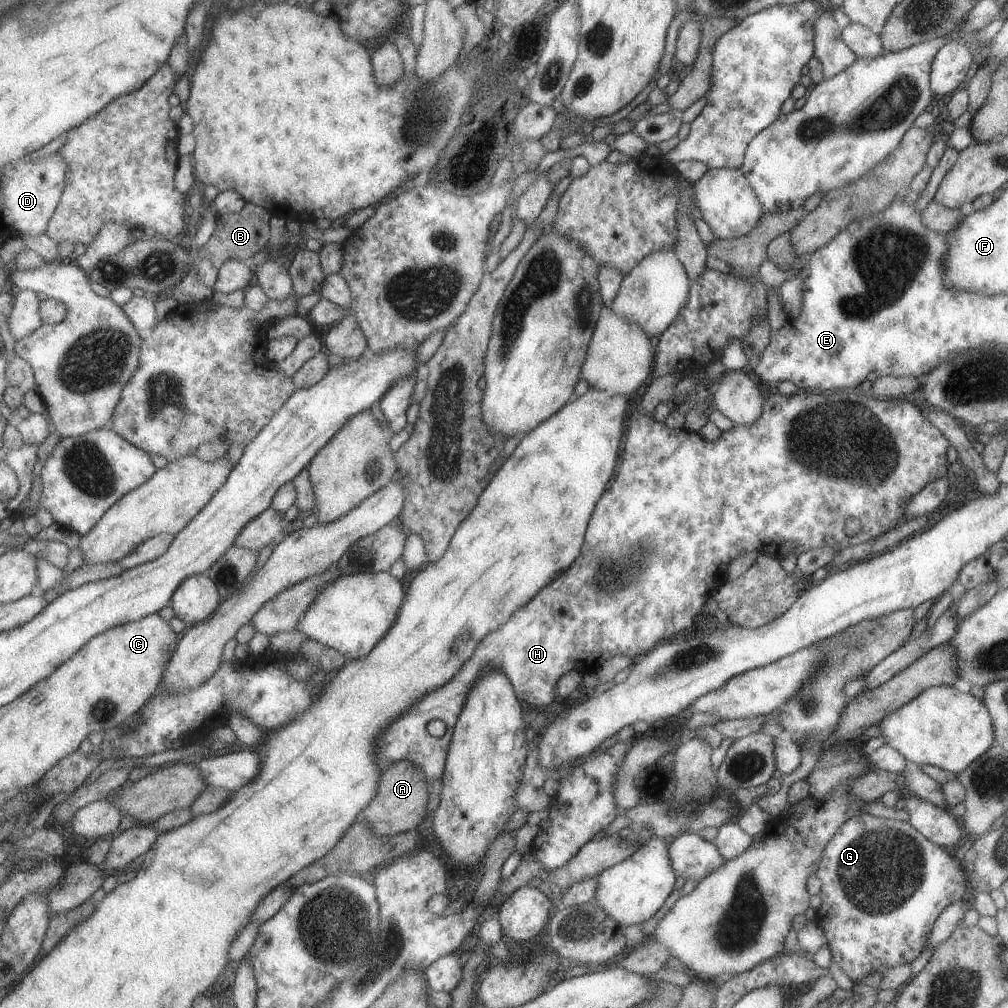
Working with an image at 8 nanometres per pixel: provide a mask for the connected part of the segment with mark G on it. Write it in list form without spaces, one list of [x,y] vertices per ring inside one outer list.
[[[867,813],[859,814],[849,818],[847,822],[841,824],[841,828],[831,836],[829,842],[823,849],[821,860],[817,864],[815,876],[819,878],[821,887],[818,892],[820,898],[819,910],[816,911],[815,922],[823,929],[825,938],[827,940],[827,947],[830,950],[833,964],[837,964],[843,974],[846,974],[854,983],[859,983],[860,978],[865,978],[869,974],[875,974],[882,968],[893,968],[894,966],[909,964],[924,949],[929,932],[933,928],[935,918],[939,913],[949,904],[966,898],[969,887],[969,872],[967,866],[959,860],[951,857],[943,846],[937,846],[930,840],[927,840],[918,830],[915,830],[908,821],[899,821],[896,819],[884,819],[883,817],[874,817]]]

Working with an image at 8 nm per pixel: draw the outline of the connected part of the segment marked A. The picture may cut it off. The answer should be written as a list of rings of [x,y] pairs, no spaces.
[[[409,760],[395,762],[385,769],[384,776],[381,777],[380,793],[365,810],[361,811],[359,821],[369,822],[369,826],[381,836],[396,836],[415,830],[427,816],[429,794],[429,778],[421,770],[421,766]]]

